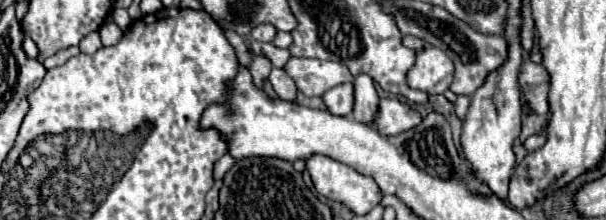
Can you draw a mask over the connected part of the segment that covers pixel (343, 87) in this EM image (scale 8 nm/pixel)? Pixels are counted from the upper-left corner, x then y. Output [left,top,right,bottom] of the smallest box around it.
[323,84,353,116]

